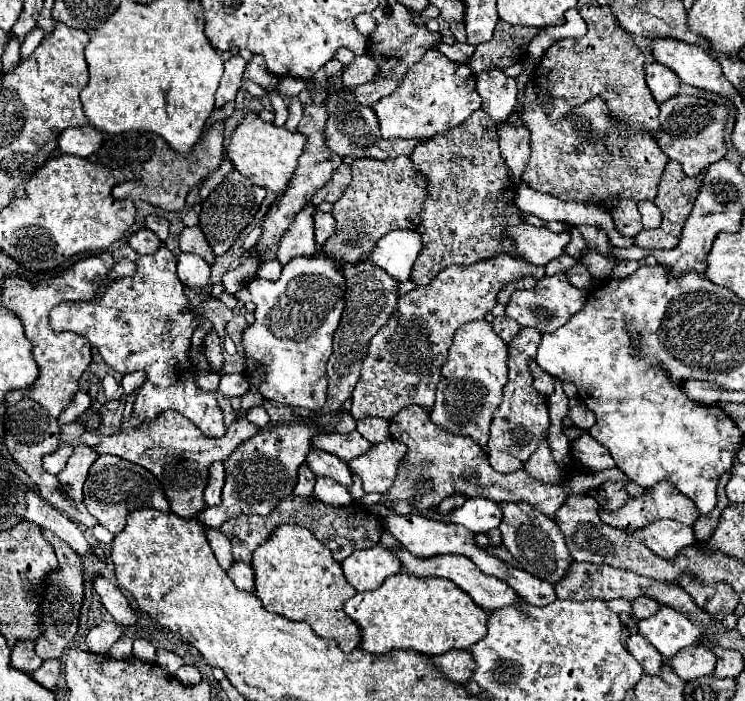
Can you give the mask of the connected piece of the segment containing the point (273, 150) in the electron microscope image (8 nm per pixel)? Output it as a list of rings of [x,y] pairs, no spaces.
[[[249,112],[243,124],[233,132],[229,146],[229,160],[237,170],[241,170],[241,174],[253,180],[253,184],[273,192],[285,192],[289,178],[297,168],[297,158],[301,156],[305,142],[307,140],[301,132],[291,132],[285,126],[263,122],[257,112]]]

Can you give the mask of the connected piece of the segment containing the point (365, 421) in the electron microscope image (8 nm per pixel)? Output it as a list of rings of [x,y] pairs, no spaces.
[[[361,418],[357,420],[357,430],[361,432],[361,436],[365,436],[371,444],[377,442],[385,442],[389,438],[389,422],[383,418]]]

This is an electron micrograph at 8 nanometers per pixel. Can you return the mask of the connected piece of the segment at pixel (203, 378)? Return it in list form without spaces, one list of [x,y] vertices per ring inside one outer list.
[[[197,372],[197,386],[201,390],[215,390],[221,376],[221,372]]]

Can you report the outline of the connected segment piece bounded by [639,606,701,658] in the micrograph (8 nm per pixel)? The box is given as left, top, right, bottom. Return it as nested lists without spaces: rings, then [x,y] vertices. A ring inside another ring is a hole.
[[[663,606],[655,616],[639,620],[639,634],[647,638],[665,658],[671,658],[681,648],[691,646],[701,630],[683,614]]]

